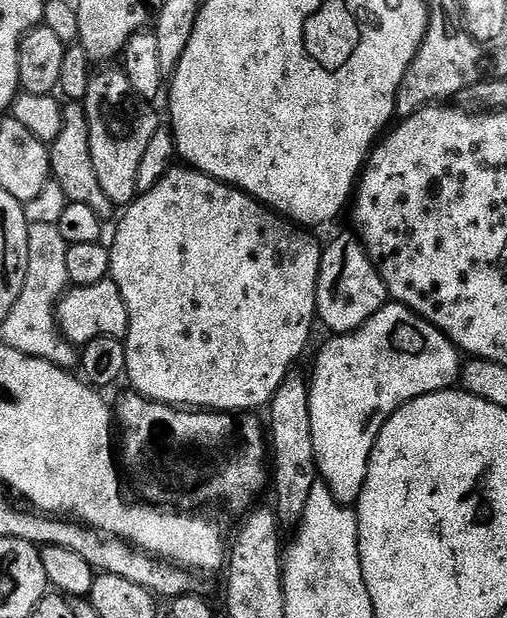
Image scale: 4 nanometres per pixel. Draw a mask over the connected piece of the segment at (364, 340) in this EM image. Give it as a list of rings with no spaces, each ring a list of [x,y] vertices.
[[[388,302],[375,317],[371,317],[358,331],[350,331],[348,335],[333,335],[330,343],[325,343],[321,347],[321,352],[317,355],[317,364],[313,367],[313,379],[309,383],[309,408],[311,409],[311,437],[315,445],[315,457],[317,458],[317,474],[323,480],[330,493],[335,497],[337,503],[342,503],[344,507],[352,508],[365,484],[365,474],[369,458],[373,452],[375,441],[383,429],[383,425],[396,411],[401,408],[402,403],[410,403],[412,399],[418,399],[431,393],[450,390],[460,380],[463,366],[463,355],[459,348],[449,340],[448,337],[435,325],[431,325],[425,319],[421,319],[411,309],[407,309],[402,303]]]

